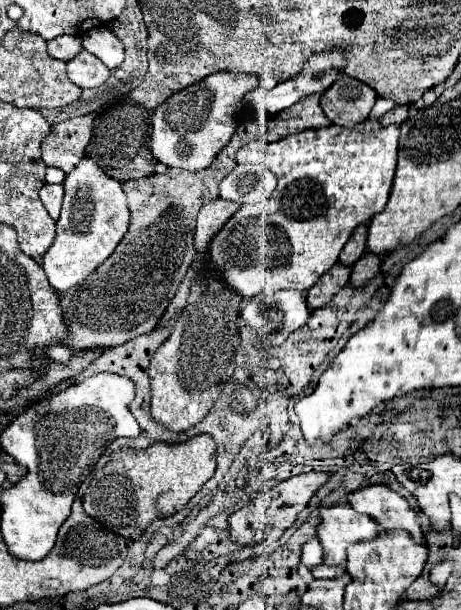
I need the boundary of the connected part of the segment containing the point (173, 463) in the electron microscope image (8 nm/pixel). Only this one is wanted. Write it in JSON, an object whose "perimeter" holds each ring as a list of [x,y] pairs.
{"perimeter":[[[207,433],[195,435],[179,445],[157,441],[143,451],[121,447],[111,453],[103,469],[93,471],[93,479],[83,497],[85,513],[127,541],[139,539],[151,521],[183,509],[201,485],[213,477],[215,451],[217,445]]]}

